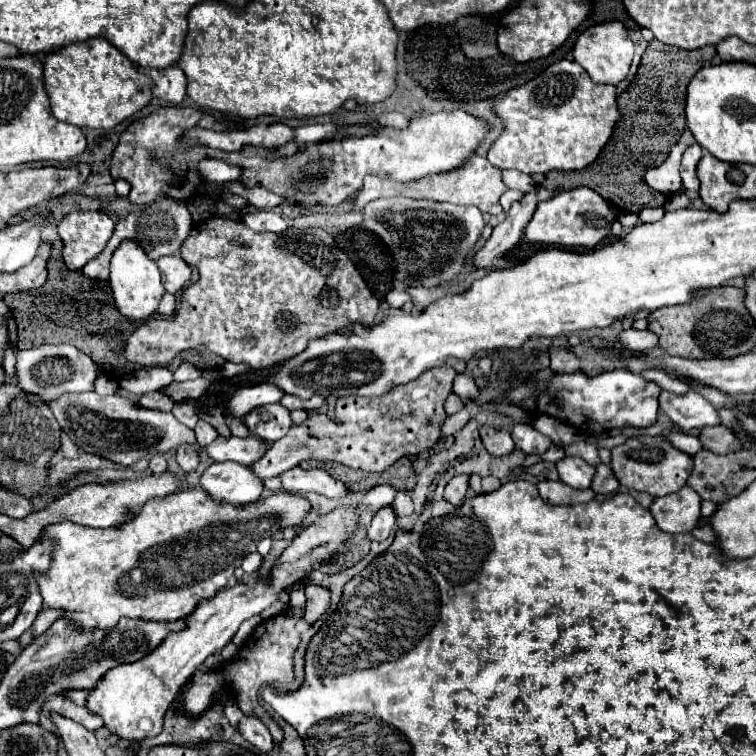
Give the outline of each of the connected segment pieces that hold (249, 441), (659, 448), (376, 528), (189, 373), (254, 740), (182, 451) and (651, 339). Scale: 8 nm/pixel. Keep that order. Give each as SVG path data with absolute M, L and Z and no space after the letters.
M218 436L210 446L206 446L206 452L214 462L232 460L242 466L250 466L252 462L260 460L266 450L268 450L268 444L264 440L258 440L256 436L250 436L250 438Z
M640 436L630 438L628 442L614 446L610 450L612 454L612 472L616 474L618 482L626 488L648 492L650 496L666 496L672 492L678 492L686 484L686 478L692 472L692 456L672 448L662 436Z
M382 506L370 520L368 538L374 542L382 542L390 536L394 526L396 526L396 514L394 514L392 506Z
M182 362L178 368L176 368L176 372L174 372L174 380L183 382L188 380L195 380L198 376L202 376L202 372L196 368L196 366L192 366L190 362Z
M244 716L238 722L238 730L258 750L262 750L262 752L270 752L272 750L272 746L274 746L272 736L270 736L268 728L264 726L264 722L258 716Z
M180 446L176 450L176 460L184 472L192 472L198 466L198 454L192 446Z
M622 330L616 340L628 350L648 350L658 346L658 336L654 336L650 330Z

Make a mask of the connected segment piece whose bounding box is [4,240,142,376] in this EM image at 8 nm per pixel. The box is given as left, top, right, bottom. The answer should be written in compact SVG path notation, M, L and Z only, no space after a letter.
M60 240L52 242L46 284L30 292L6 294L4 302L18 322L18 348L38 348L42 344L74 344L92 356L104 368L104 372L112 376L124 376L134 368L124 358L124 346L130 334L142 322L126 320L120 316L120 312L116 312L108 282L90 280L82 272L66 270Z

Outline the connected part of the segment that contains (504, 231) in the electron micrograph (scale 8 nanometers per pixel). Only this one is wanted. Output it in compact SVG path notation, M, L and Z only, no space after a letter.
M536 186L532 192L524 194L522 200L514 202L510 212L506 214L506 218L494 228L492 236L486 240L484 248L480 248L474 258L472 258L472 266L474 268L490 268L494 258L504 256L512 246L518 244L526 224L530 222L538 202L552 198L554 192L546 190L542 186Z

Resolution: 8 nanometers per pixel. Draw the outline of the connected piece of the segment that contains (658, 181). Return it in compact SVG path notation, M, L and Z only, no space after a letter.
M678 142L672 146L672 152L670 156L666 158L666 162L658 168L652 168L646 172L646 182L666 194L666 196L674 196L678 192L682 192L682 180L680 180L680 158L682 158L682 152L686 150L688 146Z

